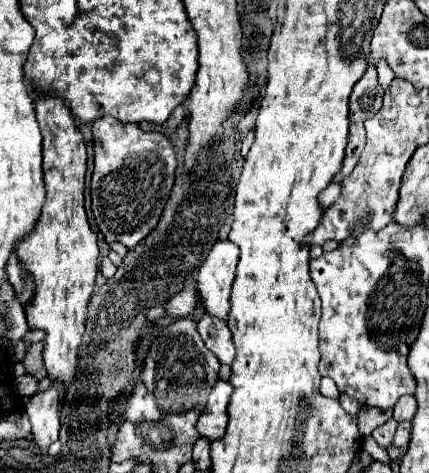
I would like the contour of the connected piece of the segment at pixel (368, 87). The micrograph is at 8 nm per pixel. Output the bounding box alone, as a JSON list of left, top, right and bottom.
[342,68,382,176]

